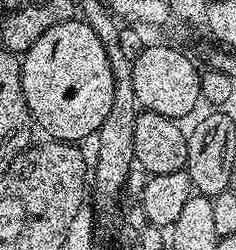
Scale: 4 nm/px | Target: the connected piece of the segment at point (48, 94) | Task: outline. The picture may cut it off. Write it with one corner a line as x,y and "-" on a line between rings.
71,19
62,25
54,25
47,33
42,33
30,49
23,52
20,65
22,77
22,93
26,97
26,105
30,109
35,126
45,131
45,136
56,141
79,144
80,139
88,139
97,134
106,121
106,113
110,113
110,105
114,105
114,73
110,73
110,61
106,57
106,49
102,41
98,41
98,33
90,29
90,25
79,19

